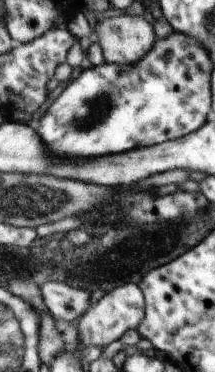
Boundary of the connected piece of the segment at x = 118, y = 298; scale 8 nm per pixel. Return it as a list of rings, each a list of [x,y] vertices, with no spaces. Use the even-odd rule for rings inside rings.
[[[133,283],[116,286],[79,318],[78,342],[81,347],[95,346],[104,349],[114,341],[120,340],[128,330],[137,330],[143,318],[145,318],[145,298],[141,288]]]

